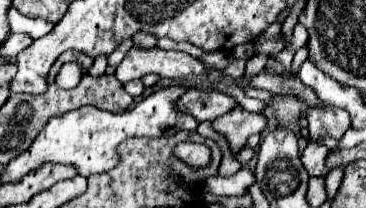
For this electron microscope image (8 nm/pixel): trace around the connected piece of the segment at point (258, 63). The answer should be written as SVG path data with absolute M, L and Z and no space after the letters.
M256 53L247 61L245 74L248 76L256 75L262 71L269 59L269 55L264 53Z

